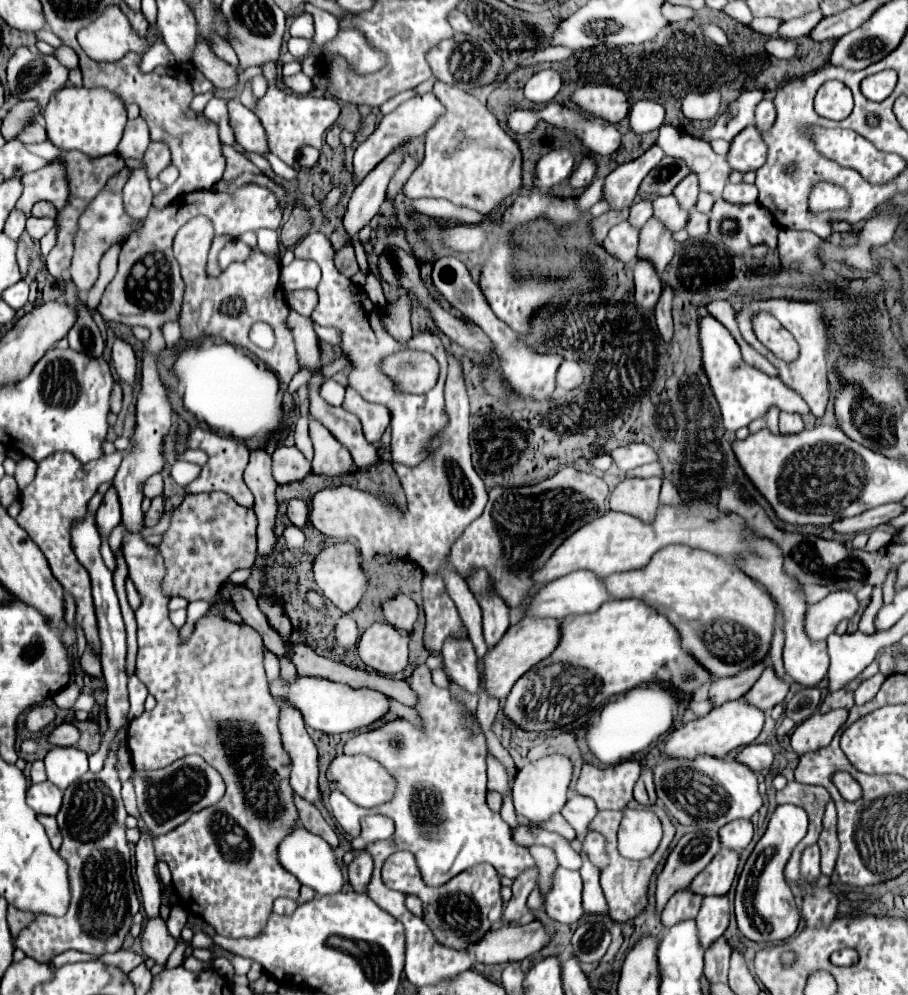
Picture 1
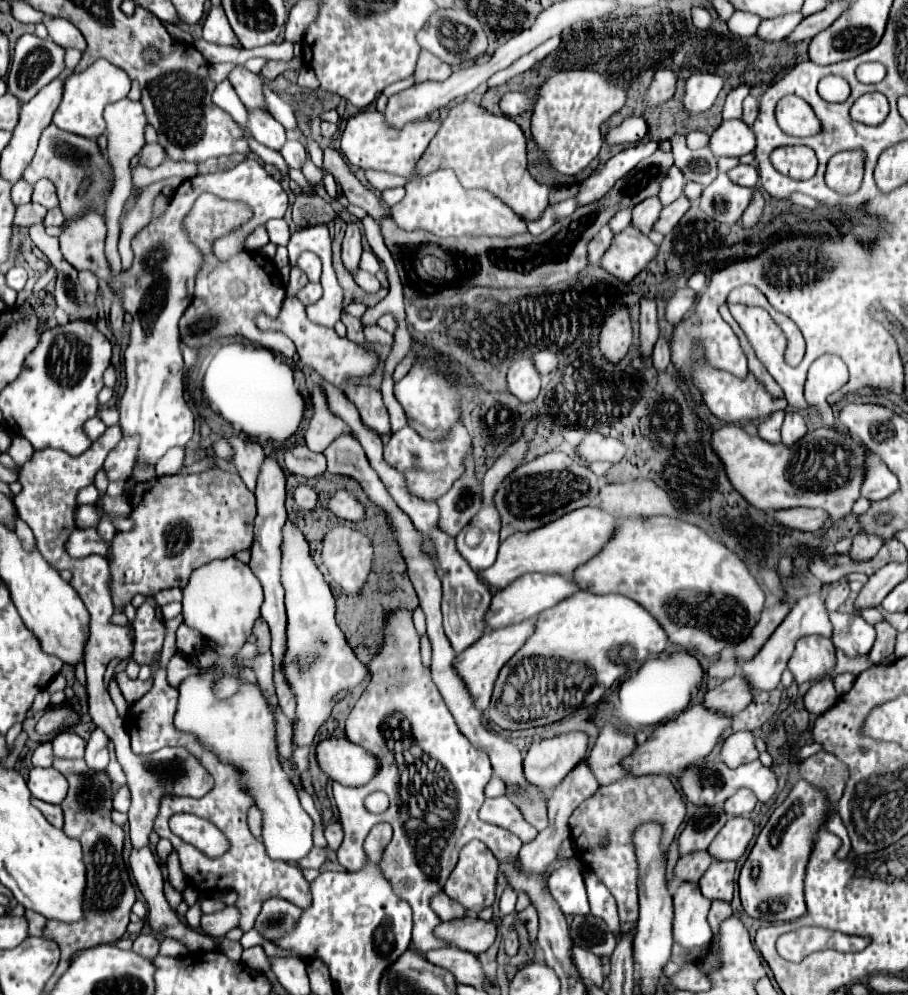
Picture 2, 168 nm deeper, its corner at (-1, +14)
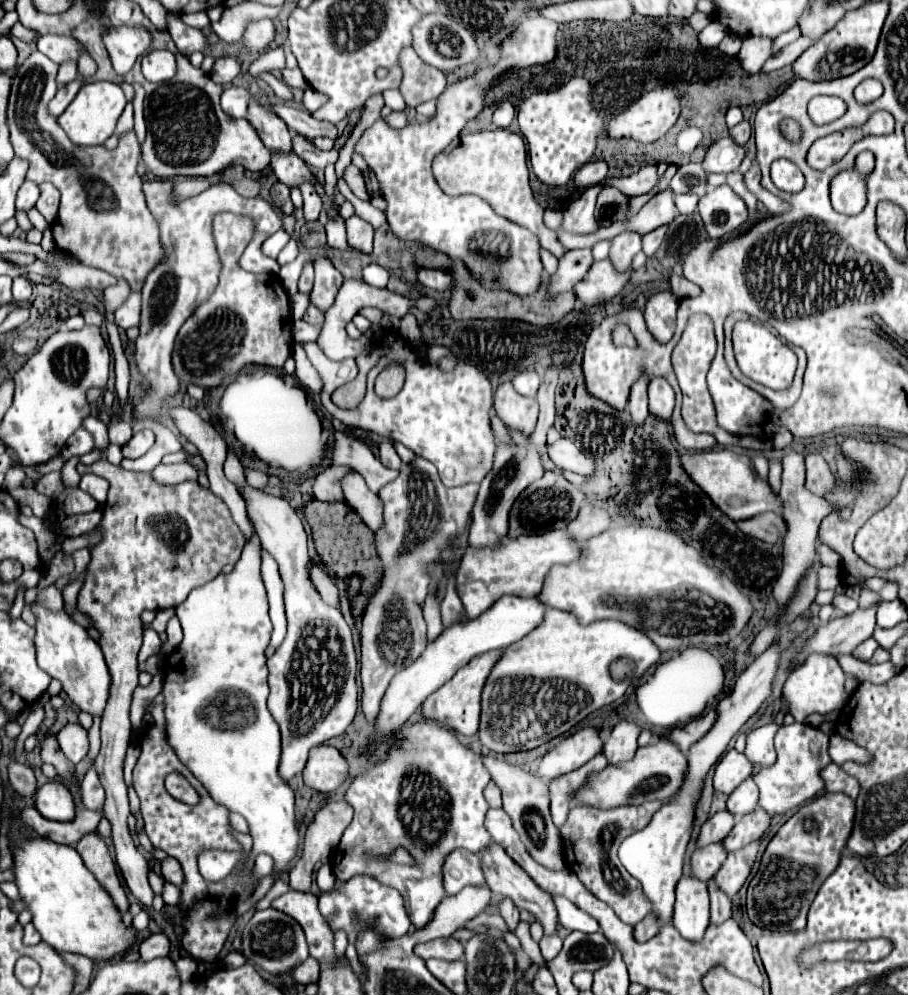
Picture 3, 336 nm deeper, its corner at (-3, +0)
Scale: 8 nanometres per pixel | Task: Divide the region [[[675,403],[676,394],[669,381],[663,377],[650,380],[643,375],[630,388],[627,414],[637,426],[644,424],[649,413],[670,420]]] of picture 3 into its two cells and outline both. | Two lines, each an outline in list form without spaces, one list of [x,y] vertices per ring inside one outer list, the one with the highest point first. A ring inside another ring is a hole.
[[[643,375],[630,388],[627,414],[637,426],[643,425],[650,413],[648,410],[648,383],[650,382],[651,380]]]
[[[655,377],[648,383],[648,410],[650,414],[670,420],[676,403],[673,387],[663,377]]]

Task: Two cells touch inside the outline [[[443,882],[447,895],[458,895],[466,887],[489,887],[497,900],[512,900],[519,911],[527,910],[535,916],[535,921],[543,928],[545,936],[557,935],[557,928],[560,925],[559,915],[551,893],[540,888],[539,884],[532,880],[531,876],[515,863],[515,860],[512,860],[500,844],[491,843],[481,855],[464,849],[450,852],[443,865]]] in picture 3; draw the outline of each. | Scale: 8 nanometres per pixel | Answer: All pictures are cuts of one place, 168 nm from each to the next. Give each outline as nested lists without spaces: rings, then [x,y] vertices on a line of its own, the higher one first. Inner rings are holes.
[[[491,843],[490,847],[481,853],[480,858],[482,858],[482,868],[486,876],[486,887],[489,887],[492,895],[497,900],[512,900],[519,911],[527,910],[530,912],[535,916],[536,923],[539,923],[540,927],[543,928],[545,936],[557,935],[557,928],[560,925],[559,915],[551,893],[540,888],[539,884],[532,880],[531,876],[519,864],[515,863],[515,860],[512,860],[500,844]]]
[[[464,849],[450,852],[443,865],[443,882],[447,895],[458,895],[466,887],[486,887],[480,855]]]

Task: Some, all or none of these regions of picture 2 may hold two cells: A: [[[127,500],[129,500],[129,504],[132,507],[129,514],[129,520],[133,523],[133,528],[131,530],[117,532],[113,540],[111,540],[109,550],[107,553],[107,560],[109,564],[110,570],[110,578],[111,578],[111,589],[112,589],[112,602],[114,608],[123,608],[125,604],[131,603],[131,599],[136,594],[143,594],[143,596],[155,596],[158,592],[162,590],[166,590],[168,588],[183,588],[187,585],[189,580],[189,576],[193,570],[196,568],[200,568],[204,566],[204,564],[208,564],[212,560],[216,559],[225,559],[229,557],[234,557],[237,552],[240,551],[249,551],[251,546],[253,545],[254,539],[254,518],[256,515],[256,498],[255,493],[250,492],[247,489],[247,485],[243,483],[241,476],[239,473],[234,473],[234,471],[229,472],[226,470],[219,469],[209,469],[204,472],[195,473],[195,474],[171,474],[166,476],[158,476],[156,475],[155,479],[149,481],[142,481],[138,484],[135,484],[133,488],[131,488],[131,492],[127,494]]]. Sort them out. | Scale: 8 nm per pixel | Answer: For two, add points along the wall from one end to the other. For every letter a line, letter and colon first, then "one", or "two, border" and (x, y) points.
A: one

